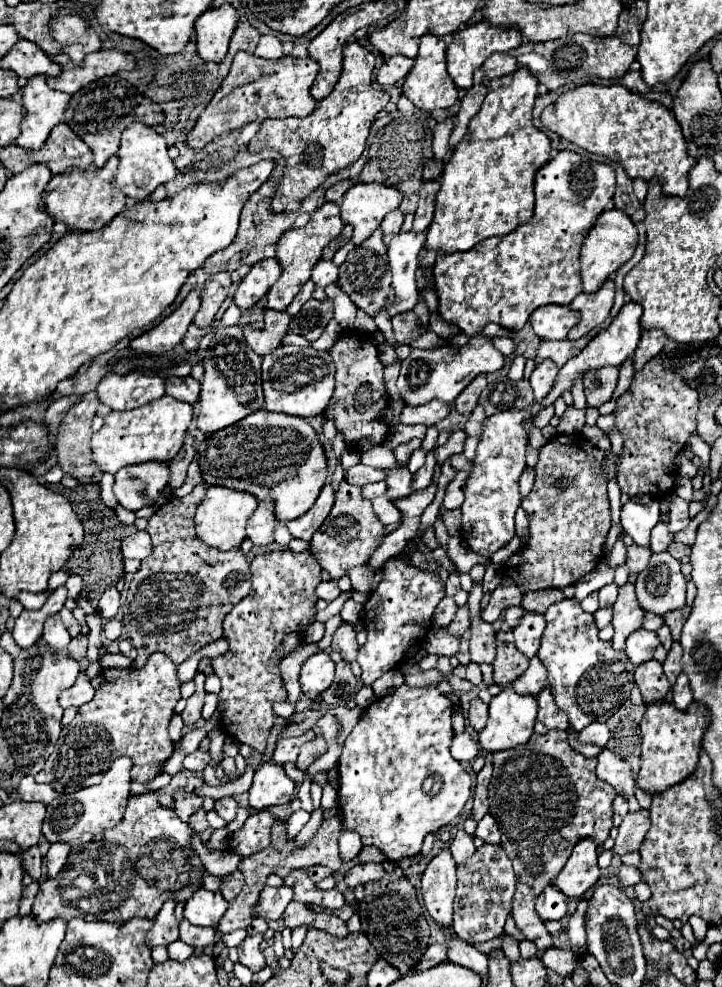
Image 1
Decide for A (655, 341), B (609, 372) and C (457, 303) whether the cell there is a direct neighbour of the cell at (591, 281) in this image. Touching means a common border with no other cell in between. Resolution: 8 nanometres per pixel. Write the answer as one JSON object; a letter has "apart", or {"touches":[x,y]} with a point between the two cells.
{"A":"apart","B":"apart","C":{"touches":[583,244]}}

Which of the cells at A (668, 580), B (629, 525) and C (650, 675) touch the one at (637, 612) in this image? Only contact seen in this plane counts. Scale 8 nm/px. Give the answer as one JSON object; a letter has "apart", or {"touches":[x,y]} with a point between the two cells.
{"A":{"touches":[637,599]},"B":"apart","C":"apart"}

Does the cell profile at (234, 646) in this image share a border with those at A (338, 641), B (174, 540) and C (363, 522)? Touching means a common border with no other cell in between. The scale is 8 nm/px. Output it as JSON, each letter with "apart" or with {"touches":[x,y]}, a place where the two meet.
{"A":"apart","B":{"touches":[240,601]},"C":{"touches":[315,559]}}

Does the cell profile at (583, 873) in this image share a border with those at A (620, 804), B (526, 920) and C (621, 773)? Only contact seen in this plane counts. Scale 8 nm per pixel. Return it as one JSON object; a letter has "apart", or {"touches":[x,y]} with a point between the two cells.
{"A":"apart","B":{"touches":[571,852]},"C":"apart"}

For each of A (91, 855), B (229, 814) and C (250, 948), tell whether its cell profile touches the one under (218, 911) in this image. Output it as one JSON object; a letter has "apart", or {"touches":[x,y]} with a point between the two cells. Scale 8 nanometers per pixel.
{"A":{"touches":[193,892]},"B":"apart","C":"apart"}

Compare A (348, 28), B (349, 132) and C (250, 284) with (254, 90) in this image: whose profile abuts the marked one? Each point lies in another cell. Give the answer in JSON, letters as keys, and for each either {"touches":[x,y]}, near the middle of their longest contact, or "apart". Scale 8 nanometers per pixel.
{"A":{"touches":[315,77]},"B":{"touches":[292,116]},"C":"apart"}

